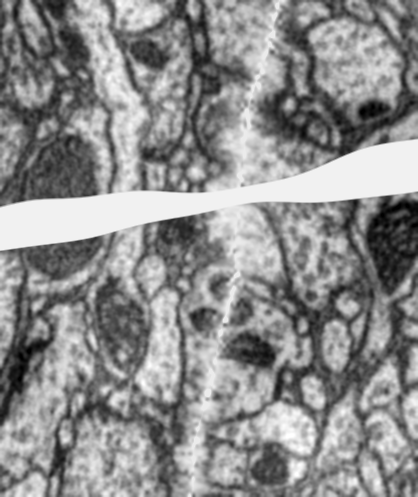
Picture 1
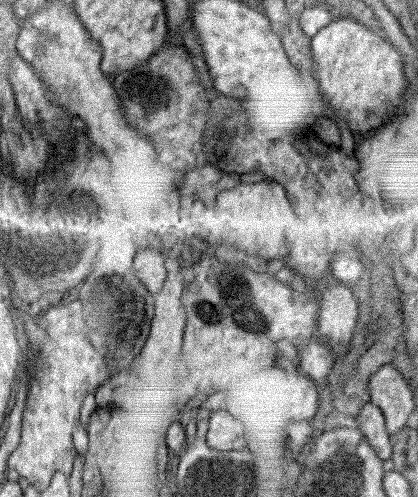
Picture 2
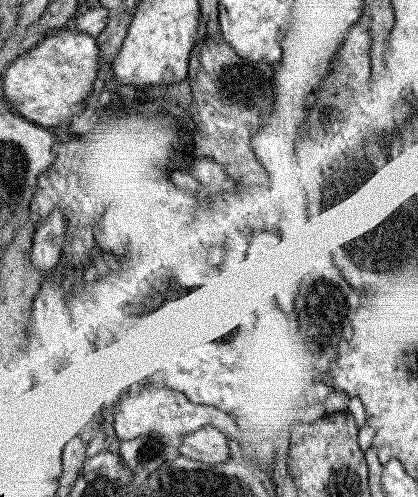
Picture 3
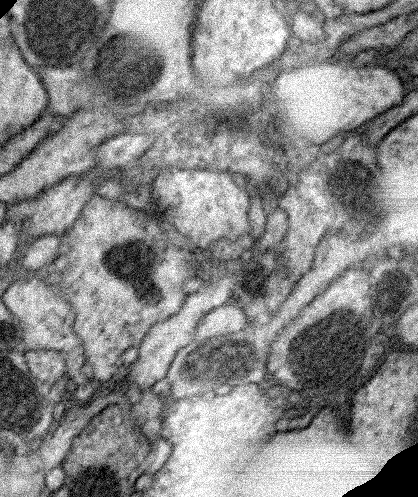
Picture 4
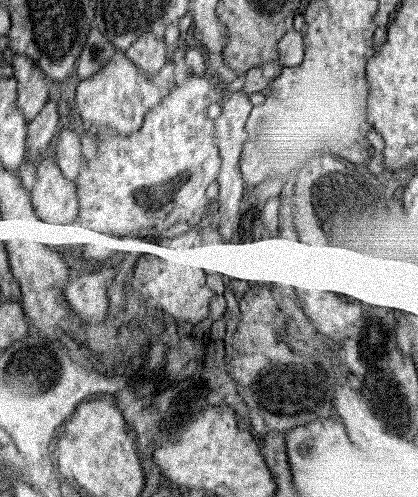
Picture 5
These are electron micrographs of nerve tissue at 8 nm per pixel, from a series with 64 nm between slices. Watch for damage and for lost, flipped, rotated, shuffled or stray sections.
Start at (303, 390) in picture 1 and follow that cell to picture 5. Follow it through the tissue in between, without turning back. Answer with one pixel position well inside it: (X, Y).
(68, 153)

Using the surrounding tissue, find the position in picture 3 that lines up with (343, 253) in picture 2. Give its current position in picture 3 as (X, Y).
(48, 237)

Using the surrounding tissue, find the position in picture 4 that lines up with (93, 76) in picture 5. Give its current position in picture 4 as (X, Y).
(10, 314)

